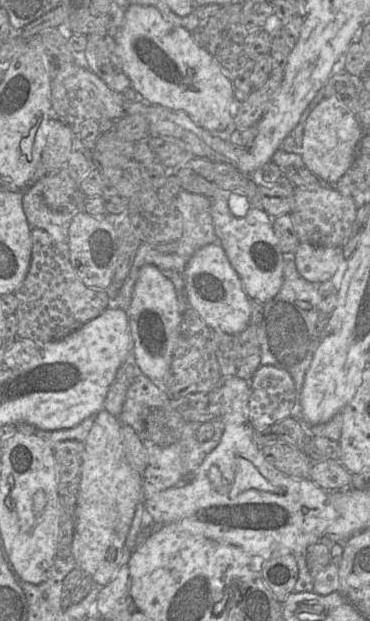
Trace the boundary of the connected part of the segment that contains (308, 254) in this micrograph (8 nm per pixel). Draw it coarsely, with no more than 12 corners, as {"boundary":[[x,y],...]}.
{"boundary":[[300,243],[293,253],[304,279],[333,277],[342,248]]}

